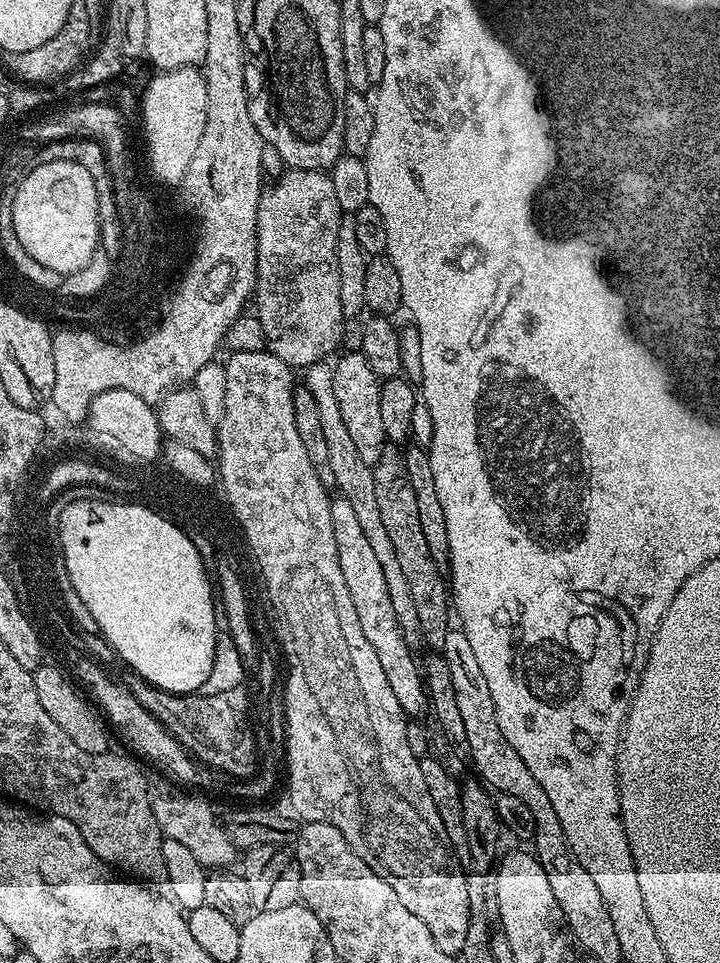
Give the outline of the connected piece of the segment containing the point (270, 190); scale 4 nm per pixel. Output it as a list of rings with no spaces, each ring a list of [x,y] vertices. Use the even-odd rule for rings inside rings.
[[[288,168],[285,173],[277,184],[269,183],[260,193],[254,315],[261,320],[265,331],[267,351],[273,352],[293,370],[306,370],[311,364],[321,363],[328,355],[331,357],[341,347],[346,317],[342,310],[342,290],[338,287],[336,247],[342,211],[327,171]]]

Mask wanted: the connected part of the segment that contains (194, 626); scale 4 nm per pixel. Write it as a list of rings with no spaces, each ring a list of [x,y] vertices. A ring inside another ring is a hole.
[[[94,498],[91,504],[73,504],[64,512],[62,521],[62,550],[68,552],[68,569],[72,580],[76,580],[78,598],[83,598],[87,608],[94,614],[94,622],[103,625],[104,633],[112,635],[112,643],[117,644],[128,656],[137,663],[147,675],[151,675],[156,684],[164,684],[164,688],[189,688],[193,679],[200,676],[212,664],[212,608],[208,608],[208,587],[213,581],[205,571],[204,562],[196,558],[192,552],[192,544],[180,536],[180,546],[176,546],[176,536],[172,536],[172,526],[168,526],[165,518],[159,511],[151,512],[140,504],[111,504],[108,500]]]

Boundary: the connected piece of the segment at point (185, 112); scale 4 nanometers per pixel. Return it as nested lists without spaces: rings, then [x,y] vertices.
[[[196,66],[160,70],[155,75],[156,77],[149,82],[144,96],[142,92],[142,116],[144,112],[144,140],[148,143],[148,164],[158,179],[176,186],[186,174],[186,166],[190,166],[194,150],[198,150],[202,130],[206,130],[206,82],[203,71]]]

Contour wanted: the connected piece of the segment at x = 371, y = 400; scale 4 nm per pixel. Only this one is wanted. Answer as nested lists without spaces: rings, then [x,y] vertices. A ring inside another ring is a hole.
[[[344,352],[335,357],[332,364],[334,378],[334,399],[338,402],[338,410],[346,422],[346,430],[362,462],[376,464],[382,458],[384,445],[389,443],[386,430],[382,430],[382,413],[378,394],[380,393],[381,377],[370,370],[370,362],[360,352]]]

